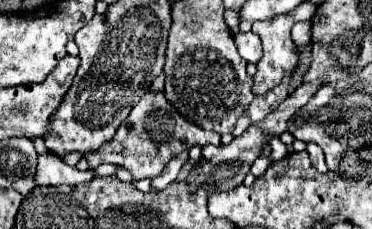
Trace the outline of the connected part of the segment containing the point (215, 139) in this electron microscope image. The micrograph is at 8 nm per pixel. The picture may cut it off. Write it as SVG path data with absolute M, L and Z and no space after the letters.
M145 93L139 101L139 105L129 113L129 117L123 121L123 125L117 127L117 133L113 135L113 141L109 145L103 145L97 149L97 153L85 153L85 161L89 169L95 169L101 163L115 163L125 167L133 173L135 179L153 179L163 173L165 165L177 157L183 151L189 151L191 147L205 147L205 145L221 145L221 137L213 131L205 131L189 121L185 117L177 115L177 111L169 105L163 93Z

